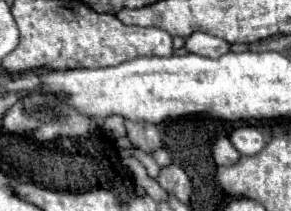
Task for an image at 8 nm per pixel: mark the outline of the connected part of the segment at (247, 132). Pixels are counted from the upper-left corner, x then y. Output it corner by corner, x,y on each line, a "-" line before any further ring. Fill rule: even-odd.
244,125
244,127
238,127
230,133
230,141
234,143
234,147
244,153
244,155
256,155
258,151
264,149
266,145
266,139
264,135
252,127
252,125

